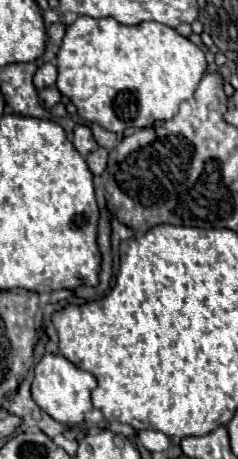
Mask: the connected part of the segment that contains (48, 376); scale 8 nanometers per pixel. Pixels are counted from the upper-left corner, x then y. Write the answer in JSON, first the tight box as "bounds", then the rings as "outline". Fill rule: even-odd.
{"bounds":[31,355,97,425],"outline":[[[45,355],[37,367],[35,367],[35,379],[31,383],[31,393],[33,401],[47,413],[51,415],[57,423],[63,425],[79,425],[85,421],[85,413],[93,409],[91,405],[91,391],[97,387],[97,381],[91,373],[75,367],[61,355]]]}

